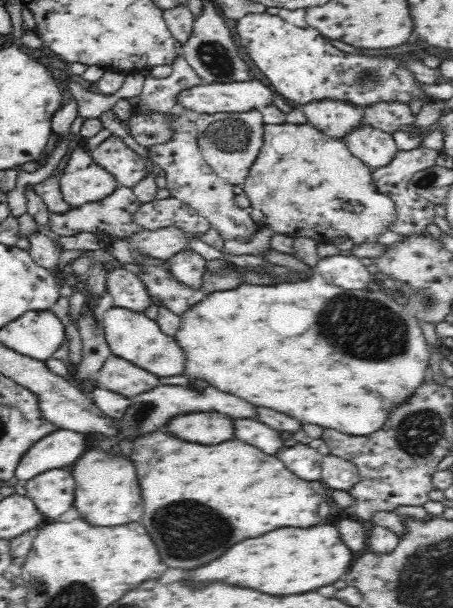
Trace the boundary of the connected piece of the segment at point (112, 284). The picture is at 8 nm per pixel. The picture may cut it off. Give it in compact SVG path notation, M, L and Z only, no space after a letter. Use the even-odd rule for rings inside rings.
M114 267L108 274L106 288L116 307L142 314L156 303L142 277L124 268Z

